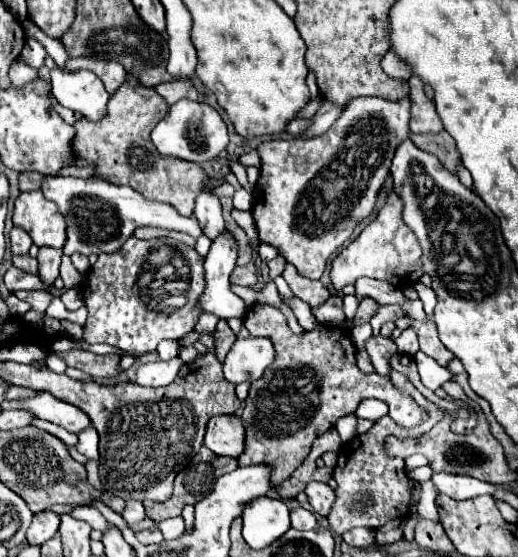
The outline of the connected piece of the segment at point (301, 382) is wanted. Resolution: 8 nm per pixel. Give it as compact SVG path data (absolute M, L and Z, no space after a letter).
M252 305L244 317L244 327L250 337L270 339L276 357L262 379L250 383L242 413L246 451L238 457L238 463L242 467L270 463L274 467L272 485L288 479L310 453L314 439L332 429L340 417L356 413L362 399L384 401L390 407L390 417L402 427L414 427L428 417L408 395L394 389L390 379L378 373L364 375L356 367L356 347L350 339L350 331L344 327L318 325L312 331L296 335L290 331L282 311L272 305Z

